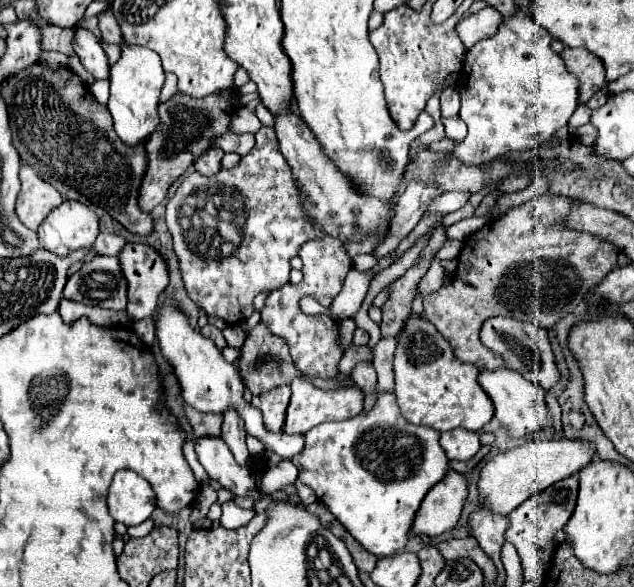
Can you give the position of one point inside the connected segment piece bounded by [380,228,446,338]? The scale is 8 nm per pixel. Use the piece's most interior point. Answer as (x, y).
(396, 309)

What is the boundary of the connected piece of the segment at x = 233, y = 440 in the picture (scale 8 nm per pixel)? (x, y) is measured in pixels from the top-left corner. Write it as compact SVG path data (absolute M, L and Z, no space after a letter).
M236 412L224 414L222 440L228 444L230 452L236 458L236 462L242 464L242 466L246 466L246 460L250 456L248 448L246 448L246 430L244 430L244 424L242 424L240 416L236 416Z

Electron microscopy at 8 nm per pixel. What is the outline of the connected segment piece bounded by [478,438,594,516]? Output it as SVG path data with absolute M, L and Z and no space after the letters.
M566 438L540 440L540 442L530 440L518 448L496 454L492 460L484 464L480 472L480 482L478 482L480 502L488 506L492 514L506 516L530 496L540 494L544 488L552 486L554 482L576 474L592 458L594 458L594 448L588 444L580 444L580 442L566 440Z

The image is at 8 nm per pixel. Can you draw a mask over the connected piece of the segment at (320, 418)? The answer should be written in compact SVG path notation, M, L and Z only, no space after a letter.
M296 378L290 384L290 388L292 388L292 398L290 398L290 406L286 412L286 424L284 424L284 430L290 434L304 434L316 424L332 422L332 420L346 420L364 410L364 392L358 386L340 388L340 390L320 390L308 380Z

